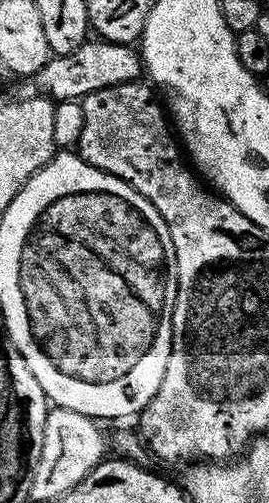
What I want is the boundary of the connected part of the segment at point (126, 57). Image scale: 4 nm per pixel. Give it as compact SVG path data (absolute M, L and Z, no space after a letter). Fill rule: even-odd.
M88 40L76 48L76 52L56 54L46 66L40 68L32 78L43 95L49 96L55 103L70 104L75 100L87 98L100 88L112 88L116 84L136 82L143 77L142 55L133 45L125 42Z

